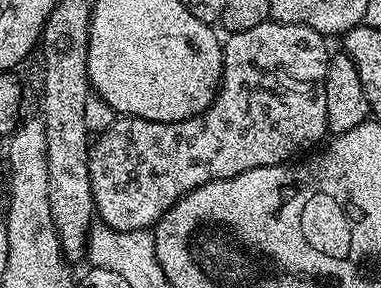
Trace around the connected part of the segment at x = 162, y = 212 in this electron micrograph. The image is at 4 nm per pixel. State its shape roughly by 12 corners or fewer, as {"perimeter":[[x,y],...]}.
{"perimeter":[[232,32],[208,111],[92,140],[100,222],[326,138],[326,36]]}

